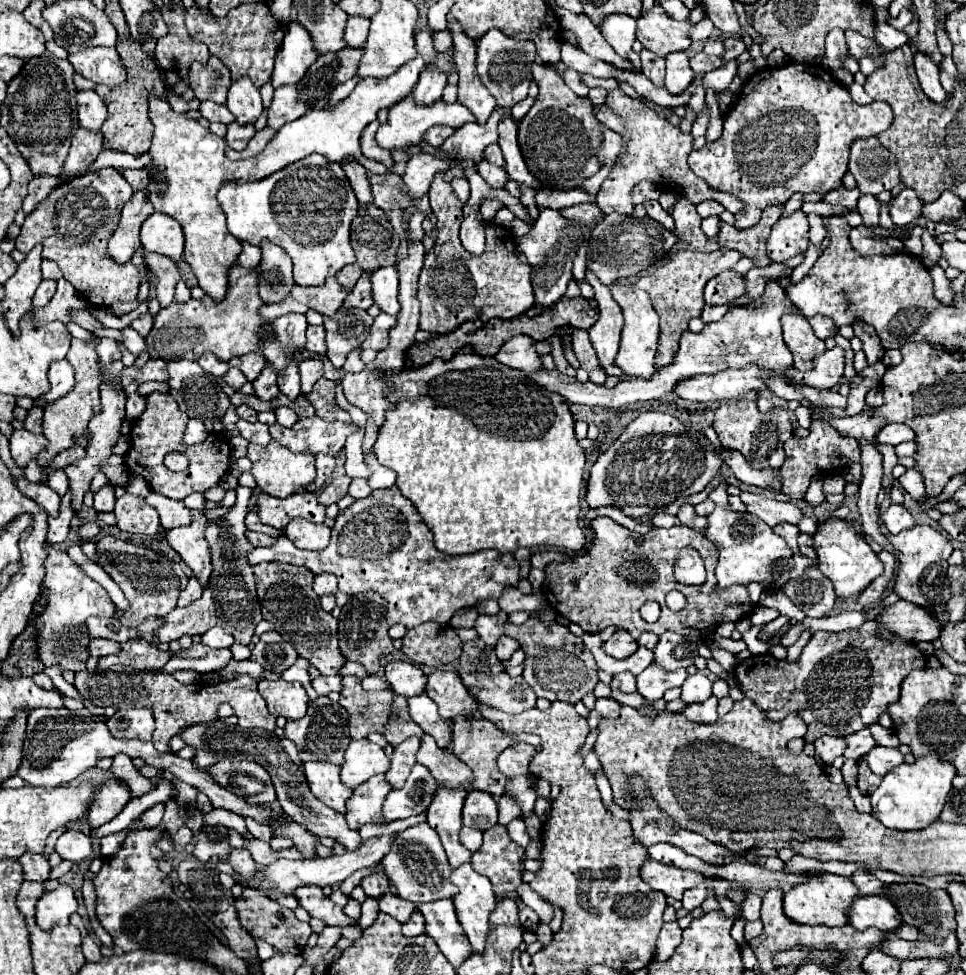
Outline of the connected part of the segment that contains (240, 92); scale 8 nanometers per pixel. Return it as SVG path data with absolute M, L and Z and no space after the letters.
M243 76L241 80L231 84L227 108L231 110L231 114L239 124L253 124L261 116L263 112L261 96L259 90L253 86L251 78Z

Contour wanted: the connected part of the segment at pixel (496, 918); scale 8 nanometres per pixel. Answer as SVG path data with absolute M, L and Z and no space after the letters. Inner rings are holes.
M507 898L503 902L497 904L495 912L491 914L491 926L501 926L501 924L509 924L509 926L519 926L519 916L517 916L517 904L515 900Z

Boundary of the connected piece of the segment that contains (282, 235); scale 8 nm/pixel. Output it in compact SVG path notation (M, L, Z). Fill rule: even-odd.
M311 154L267 176L267 180L259 180L251 184L229 182L219 190L217 200L221 204L221 210L227 216L227 228L237 240L259 246L261 240L267 238L289 252L293 260L293 278L295 284L299 286L323 286L329 276L335 276L343 266L355 262L355 254L349 242L349 230L353 218L357 216L359 202L353 194L351 184L347 182L341 164L337 162L329 162L319 154Z

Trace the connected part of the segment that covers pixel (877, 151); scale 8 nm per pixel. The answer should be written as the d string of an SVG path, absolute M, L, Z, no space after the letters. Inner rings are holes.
M877 136L857 138L857 140L851 144L849 172L855 176L857 188L859 188L863 194L879 194L879 192L883 192L883 190L891 190L893 186L897 186L897 184L901 182L897 156L895 156L893 152L889 152L885 146L881 146L879 140L877 140Z

